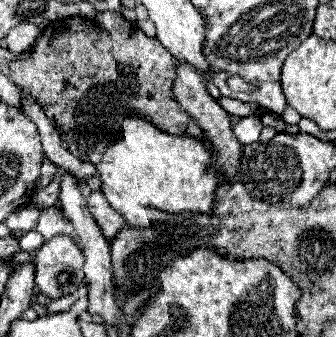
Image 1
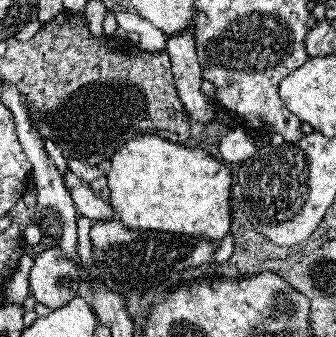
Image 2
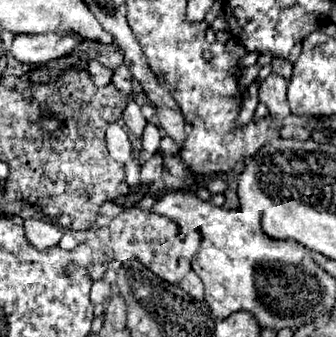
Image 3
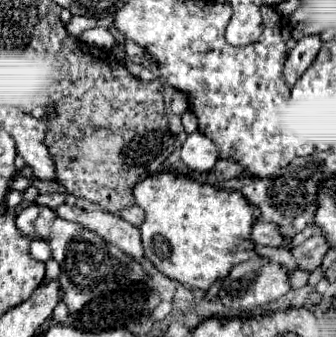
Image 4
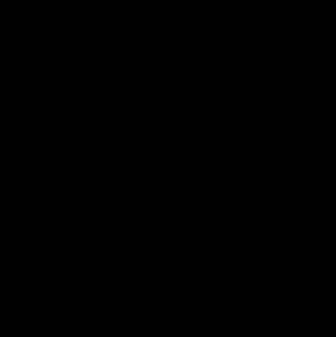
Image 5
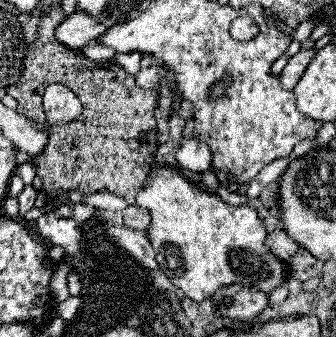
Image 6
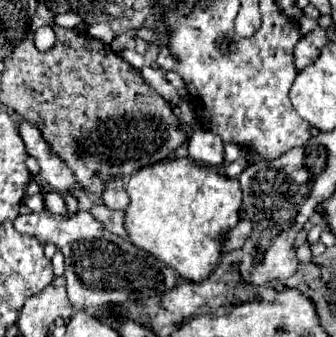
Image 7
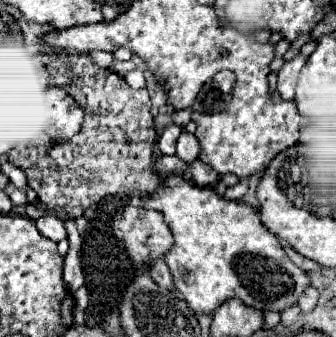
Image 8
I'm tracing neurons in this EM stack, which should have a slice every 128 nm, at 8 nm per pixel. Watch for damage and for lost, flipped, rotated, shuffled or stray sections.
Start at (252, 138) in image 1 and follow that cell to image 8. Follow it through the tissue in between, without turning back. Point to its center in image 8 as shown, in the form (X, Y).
(187, 151)

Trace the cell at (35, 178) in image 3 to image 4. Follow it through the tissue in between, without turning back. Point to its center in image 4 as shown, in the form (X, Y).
(110, 130)

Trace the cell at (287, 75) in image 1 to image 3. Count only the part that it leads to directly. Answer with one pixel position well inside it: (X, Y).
(315, 88)

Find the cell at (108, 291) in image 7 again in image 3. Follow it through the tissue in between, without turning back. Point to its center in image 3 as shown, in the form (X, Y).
(41, 235)

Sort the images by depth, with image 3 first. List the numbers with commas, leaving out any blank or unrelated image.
3, 8, 6, 4, 7, 2, 1

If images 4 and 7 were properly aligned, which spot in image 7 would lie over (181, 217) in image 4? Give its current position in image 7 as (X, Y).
(181, 214)

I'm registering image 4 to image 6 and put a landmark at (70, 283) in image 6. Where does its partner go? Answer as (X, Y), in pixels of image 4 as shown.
(65, 287)

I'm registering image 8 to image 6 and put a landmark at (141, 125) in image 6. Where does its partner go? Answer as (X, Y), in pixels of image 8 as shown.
(143, 131)

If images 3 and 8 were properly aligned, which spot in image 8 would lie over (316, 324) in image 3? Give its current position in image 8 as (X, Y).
(306, 326)

